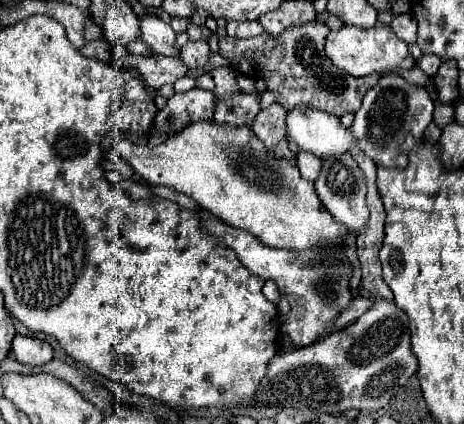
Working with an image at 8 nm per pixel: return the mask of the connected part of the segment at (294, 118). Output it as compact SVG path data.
M295 108L287 116L289 140L317 158L337 158L349 152L353 136L337 116L313 108Z

